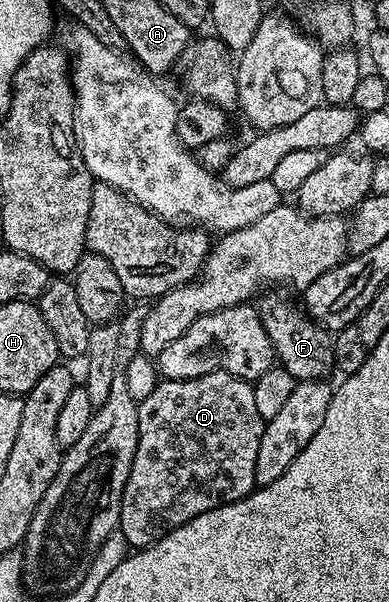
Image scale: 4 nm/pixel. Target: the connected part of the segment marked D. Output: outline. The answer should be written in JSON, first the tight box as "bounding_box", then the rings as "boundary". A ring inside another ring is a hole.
{"bounding_box":[117,370,265,547],"boundary":[[[214,370],[196,378],[160,381],[159,386],[139,403],[137,456],[133,456],[133,468],[129,468],[129,480],[121,496],[117,530],[128,547],[152,546],[173,532],[173,528],[181,528],[191,510],[171,510],[171,506],[195,506],[195,510],[203,511],[203,506],[217,508],[215,502],[224,506],[249,497],[256,489],[257,448],[261,448],[264,425],[265,419],[257,412],[253,400],[252,383],[229,372]],[[179,486],[199,486],[199,490],[183,490],[183,494],[179,494]]]}

